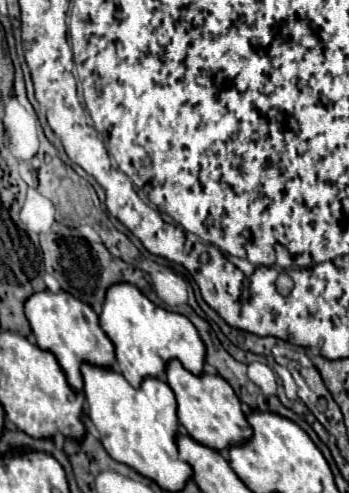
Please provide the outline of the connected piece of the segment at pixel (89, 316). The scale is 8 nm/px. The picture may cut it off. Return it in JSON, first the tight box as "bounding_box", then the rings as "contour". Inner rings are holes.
{"bounding_box":[26,292,116,390],"contour":[[[36,292],[28,298],[26,304],[26,316],[28,322],[32,326],[32,332],[38,340],[38,346],[42,350],[52,352],[60,366],[64,368],[66,376],[68,376],[68,384],[76,390],[84,388],[84,382],[80,380],[80,366],[84,362],[98,366],[98,368],[112,368],[116,358],[114,358],[114,344],[108,340],[108,336],[104,334],[104,330],[100,328],[98,316],[92,308],[88,308],[88,304],[76,300],[74,296],[70,296],[68,292]]]}

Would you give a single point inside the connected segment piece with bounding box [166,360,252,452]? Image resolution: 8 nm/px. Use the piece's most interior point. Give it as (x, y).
(208, 408)

